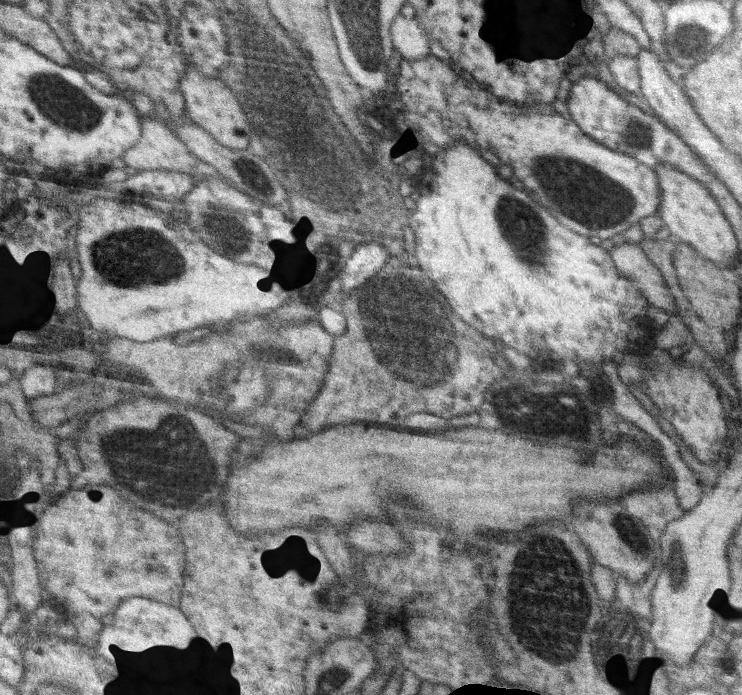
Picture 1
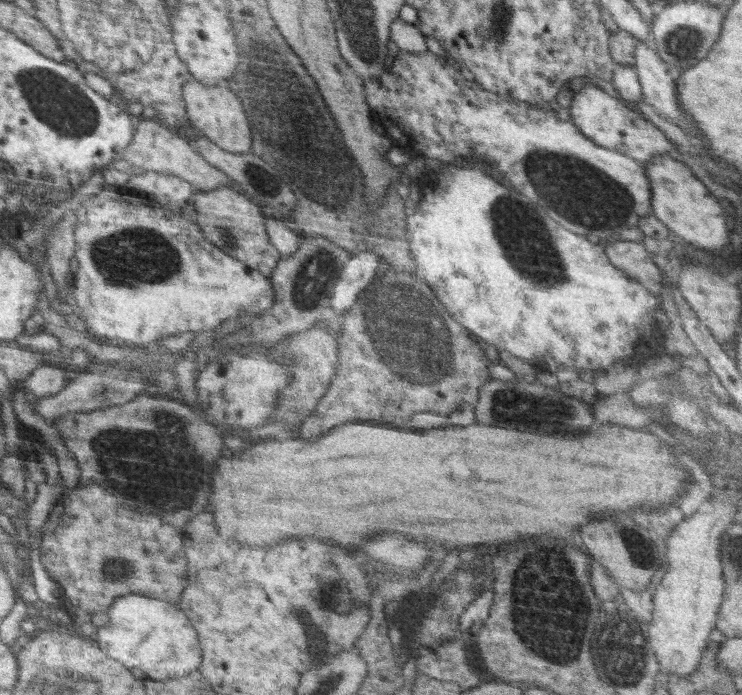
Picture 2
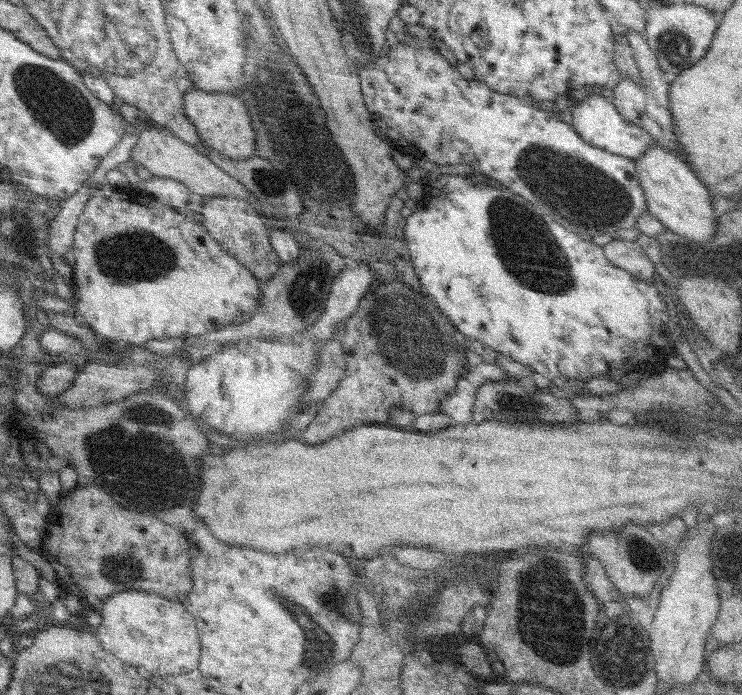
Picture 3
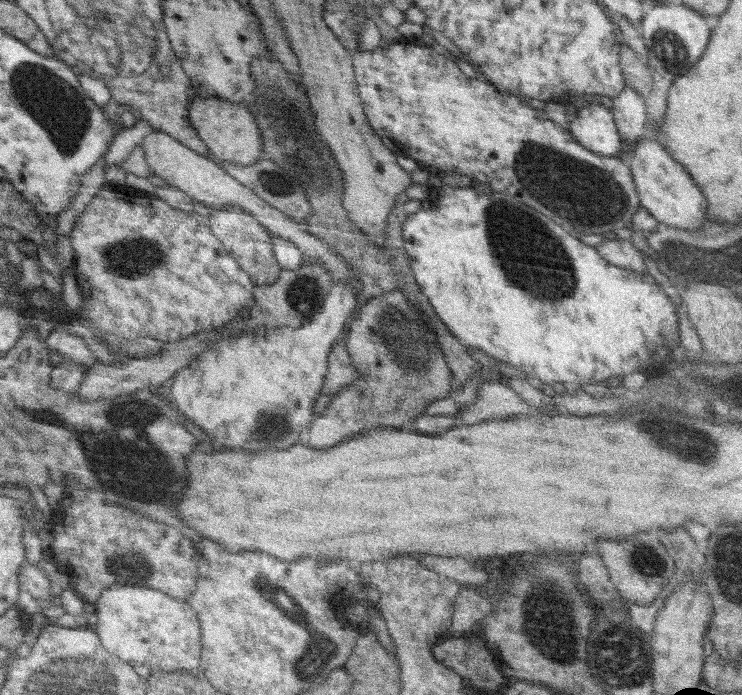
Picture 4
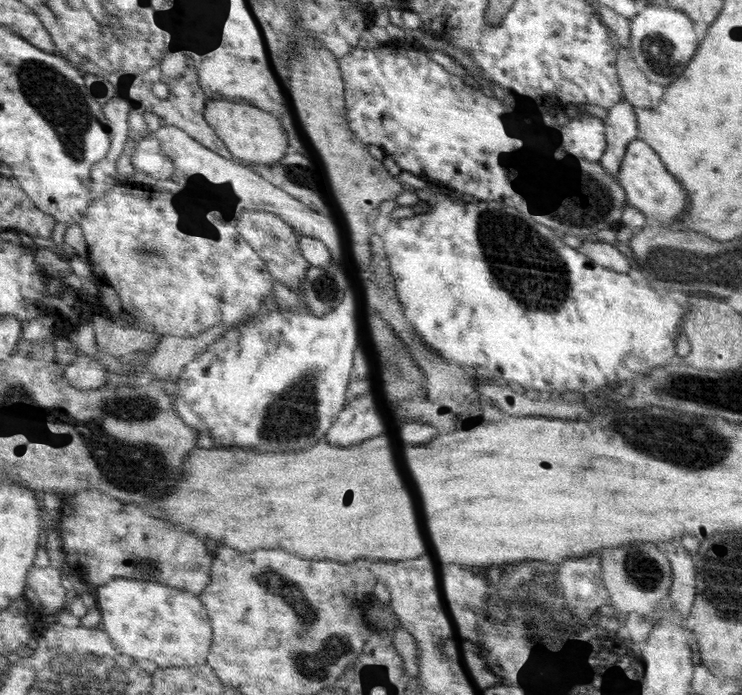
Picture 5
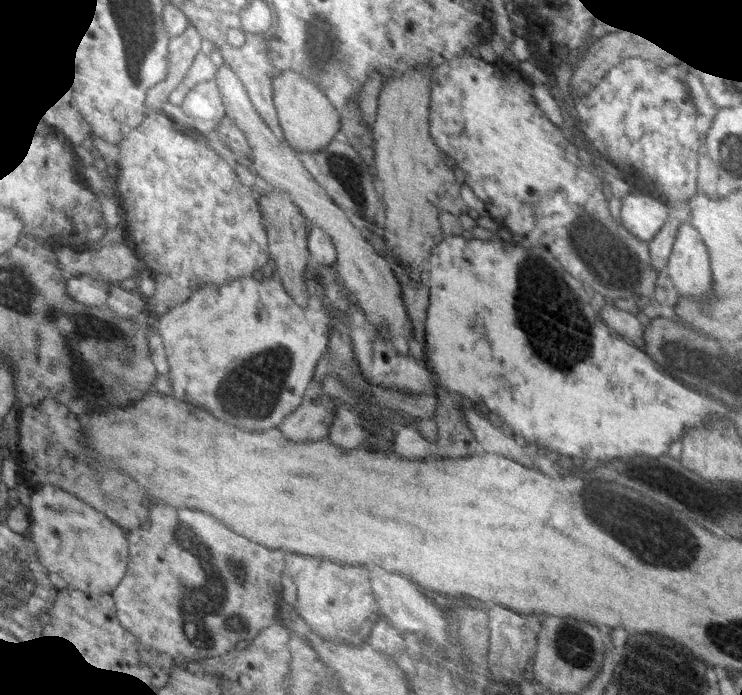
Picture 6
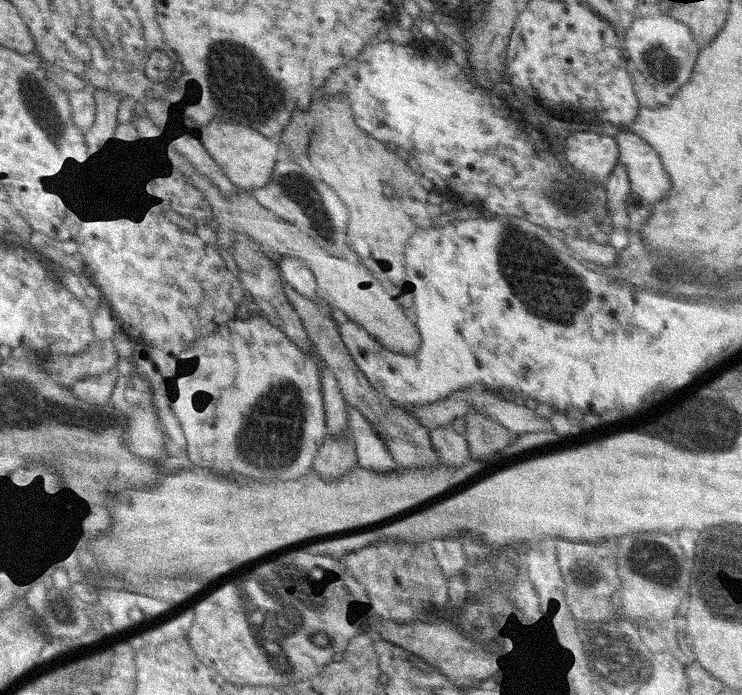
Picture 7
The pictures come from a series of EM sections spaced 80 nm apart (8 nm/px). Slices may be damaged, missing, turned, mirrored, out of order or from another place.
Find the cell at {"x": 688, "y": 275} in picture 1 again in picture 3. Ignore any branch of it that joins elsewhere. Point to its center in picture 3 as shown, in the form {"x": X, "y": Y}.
{"x": 717, "y": 309}

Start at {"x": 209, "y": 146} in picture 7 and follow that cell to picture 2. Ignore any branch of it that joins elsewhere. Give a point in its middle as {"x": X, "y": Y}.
{"x": 217, "y": 111}

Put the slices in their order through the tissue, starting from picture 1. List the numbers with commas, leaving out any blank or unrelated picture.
1, 2, 3, 4, 5, 6, 7

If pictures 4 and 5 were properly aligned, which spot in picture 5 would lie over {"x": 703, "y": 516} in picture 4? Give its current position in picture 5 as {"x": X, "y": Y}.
{"x": 696, "y": 518}

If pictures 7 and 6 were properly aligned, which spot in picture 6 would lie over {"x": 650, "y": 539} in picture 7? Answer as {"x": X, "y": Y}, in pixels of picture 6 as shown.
{"x": 582, "y": 630}

